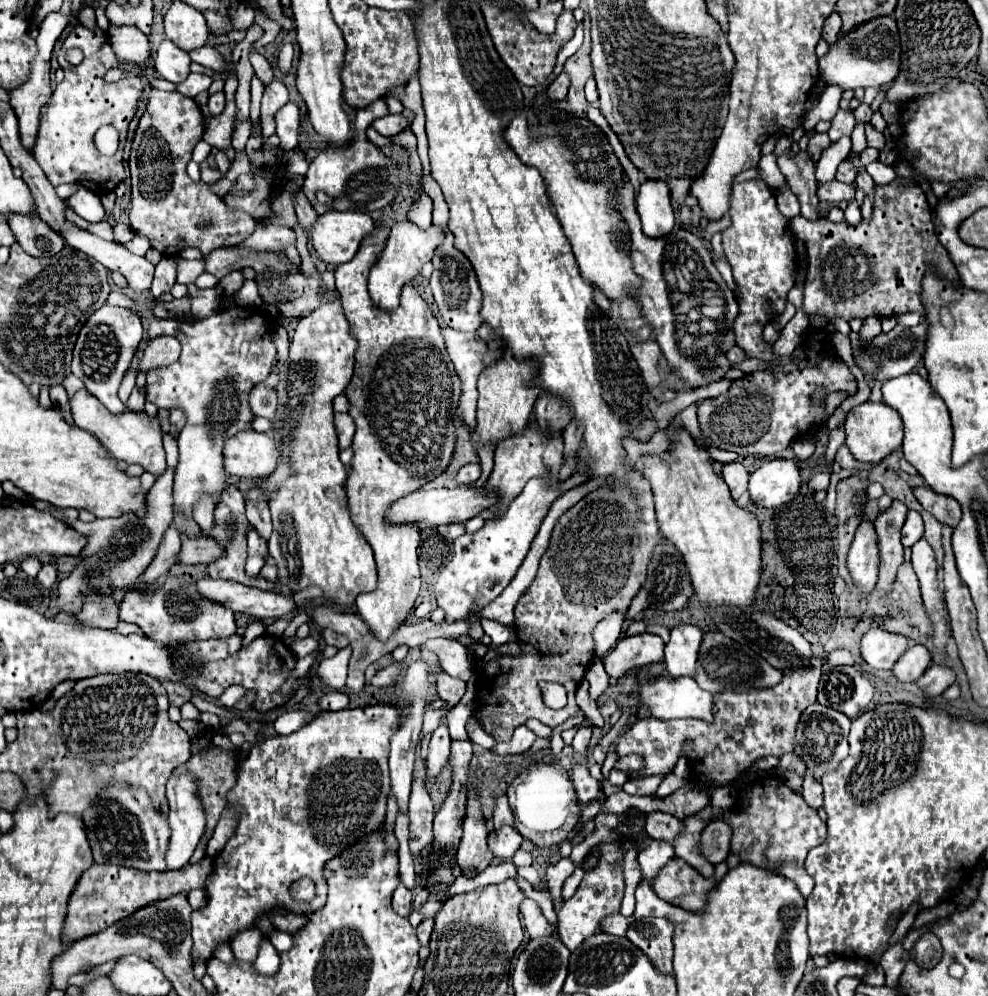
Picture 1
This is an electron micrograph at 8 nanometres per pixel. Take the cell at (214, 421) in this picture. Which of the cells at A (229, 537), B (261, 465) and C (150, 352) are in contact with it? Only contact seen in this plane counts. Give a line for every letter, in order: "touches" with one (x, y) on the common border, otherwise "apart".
A: touches (221, 493)
B: touches (224, 448)
C: touches (173, 361)

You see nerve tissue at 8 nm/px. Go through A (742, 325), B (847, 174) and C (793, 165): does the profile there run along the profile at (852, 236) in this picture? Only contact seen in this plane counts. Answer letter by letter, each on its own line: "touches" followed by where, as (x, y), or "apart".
A: touches (790, 229)
B: apart
C: touches (808, 219)

